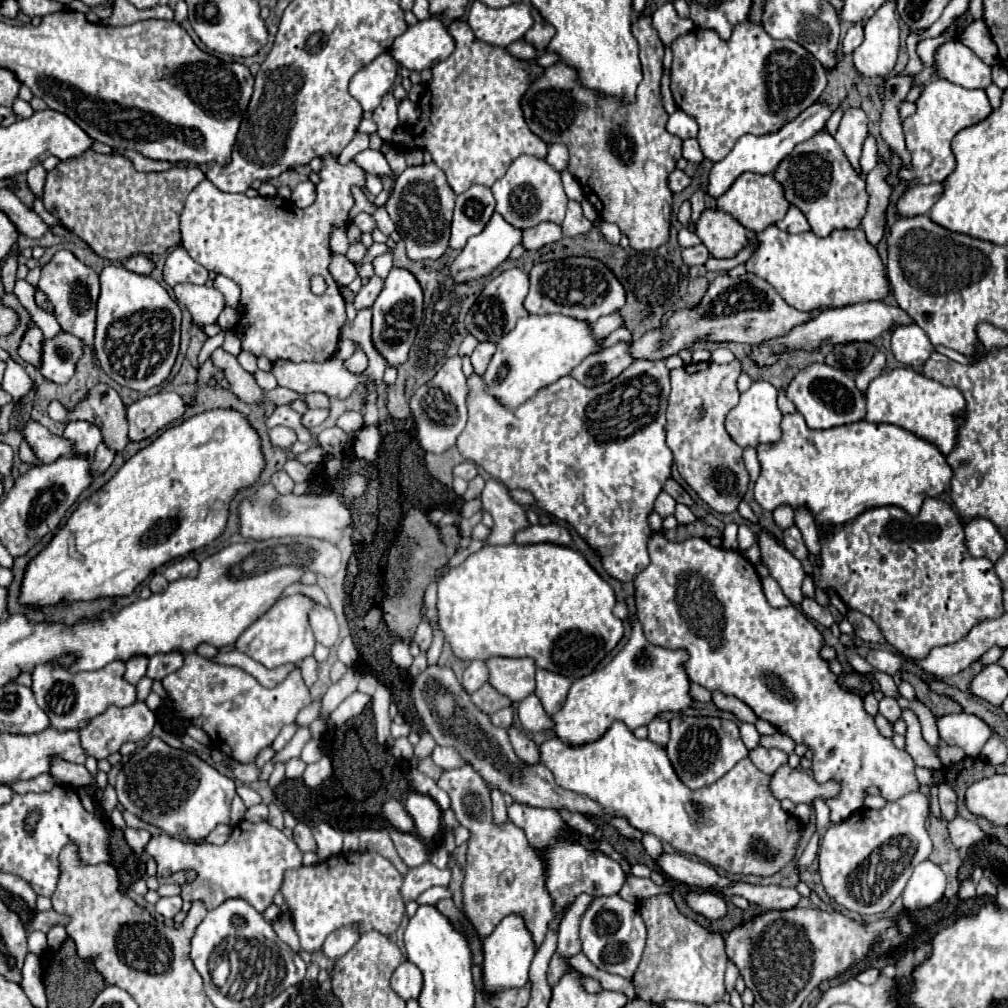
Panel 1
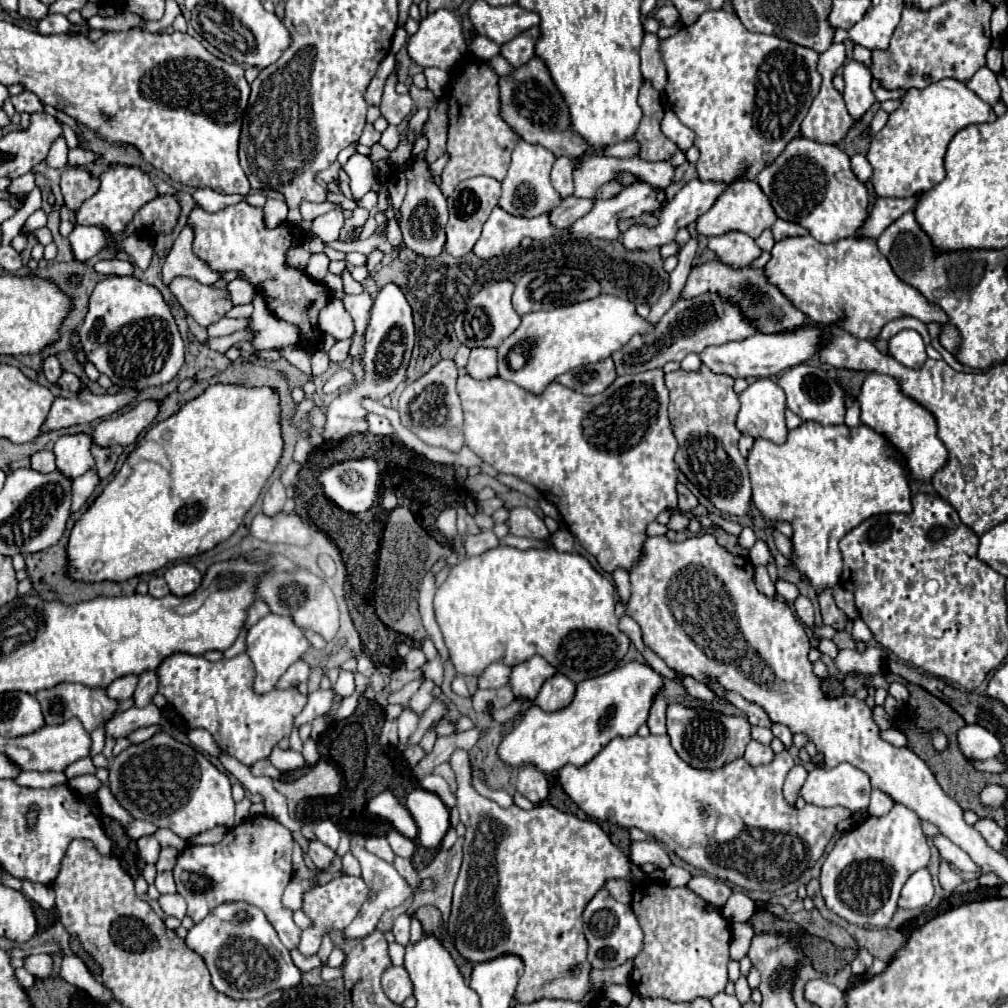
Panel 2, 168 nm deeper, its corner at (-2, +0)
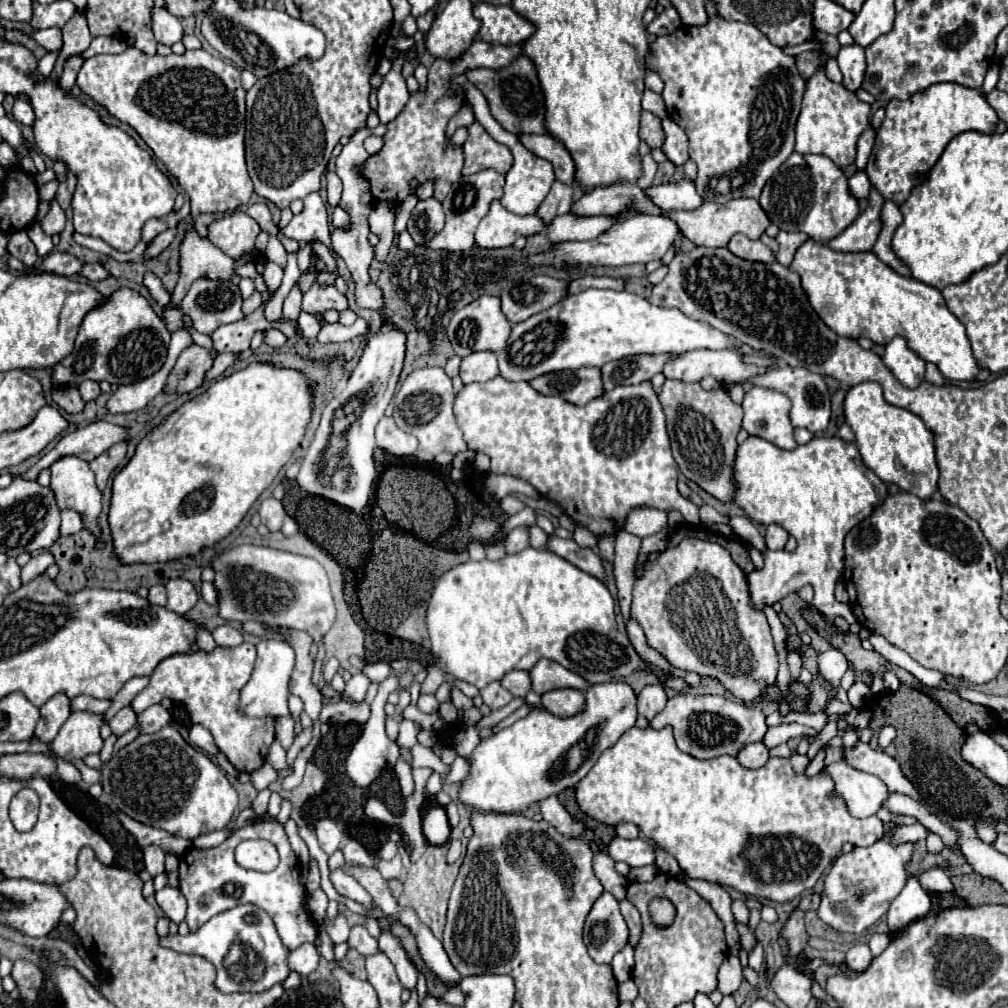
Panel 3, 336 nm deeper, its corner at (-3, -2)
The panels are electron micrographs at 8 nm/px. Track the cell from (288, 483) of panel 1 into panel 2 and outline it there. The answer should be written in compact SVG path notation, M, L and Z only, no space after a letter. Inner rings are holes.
M274 480L272 486L268 488L268 492L264 494L262 512L264 512L266 516L276 516L276 514L282 510L284 502L286 502L286 490L284 490L284 486L282 486L280 480Z

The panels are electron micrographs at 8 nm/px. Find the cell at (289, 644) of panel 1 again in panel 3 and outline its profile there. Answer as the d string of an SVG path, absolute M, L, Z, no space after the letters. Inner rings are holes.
M259 640L257 642L257 662L255 670L251 674L251 680L241 690L241 710L247 716L291 716L287 708L287 696L289 696L289 676L293 672L295 664L295 650L285 640Z

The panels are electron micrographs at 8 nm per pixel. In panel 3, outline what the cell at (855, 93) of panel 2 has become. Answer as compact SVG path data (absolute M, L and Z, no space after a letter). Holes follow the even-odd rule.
M843 46L837 56L841 74L843 74L843 86L849 92L857 92L861 88L863 76L865 76L865 54L861 46Z

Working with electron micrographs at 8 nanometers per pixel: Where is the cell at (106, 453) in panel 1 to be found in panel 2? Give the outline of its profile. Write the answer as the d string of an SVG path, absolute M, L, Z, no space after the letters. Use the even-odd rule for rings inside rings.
M90 470L84 476L72 480L72 512L78 512L86 504L96 484L98 484L96 470Z

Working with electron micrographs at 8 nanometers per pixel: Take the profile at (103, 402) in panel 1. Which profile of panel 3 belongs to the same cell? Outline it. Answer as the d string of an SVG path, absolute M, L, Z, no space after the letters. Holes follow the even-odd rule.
M119 442L119 444L115 444L113 448L109 448L105 454L97 456L91 462L91 470L97 476L97 488L99 490L105 490L111 474L115 472L115 468L119 466L119 462L125 458L125 450L127 450L127 444L125 442Z

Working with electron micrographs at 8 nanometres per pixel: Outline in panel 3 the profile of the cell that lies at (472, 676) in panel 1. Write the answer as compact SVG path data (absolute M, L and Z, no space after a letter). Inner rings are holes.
M511 670L509 674L505 674L505 676L501 678L501 686L507 688L513 696L525 698L525 694L531 690L531 678L529 678L529 672L523 672L523 670Z

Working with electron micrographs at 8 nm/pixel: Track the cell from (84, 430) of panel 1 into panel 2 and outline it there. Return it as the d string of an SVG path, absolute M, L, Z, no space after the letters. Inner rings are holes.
M74 434L74 436L62 436L54 444L54 456L56 456L56 470L62 472L66 478L74 480L88 470L94 468L94 458L90 454L92 442L86 434Z

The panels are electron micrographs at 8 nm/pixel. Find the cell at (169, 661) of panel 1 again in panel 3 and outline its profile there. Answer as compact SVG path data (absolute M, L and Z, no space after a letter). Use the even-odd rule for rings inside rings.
M129 704L129 706L121 708L121 710L111 718L109 726L111 726L113 734L121 736L121 734L125 734L131 726L135 726L135 722L137 722L137 714L135 714L135 710L133 710L131 704Z

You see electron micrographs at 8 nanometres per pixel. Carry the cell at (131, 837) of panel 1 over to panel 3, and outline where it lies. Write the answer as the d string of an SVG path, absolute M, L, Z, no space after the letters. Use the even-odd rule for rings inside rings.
M147 846L143 850L145 854L145 868L151 876L157 876L157 874L163 874L165 872L165 856L167 852L161 850L161 846Z

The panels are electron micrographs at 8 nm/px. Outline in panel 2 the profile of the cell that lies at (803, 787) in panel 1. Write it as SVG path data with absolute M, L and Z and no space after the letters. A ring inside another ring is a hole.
M838 764L834 768L814 768L804 782L800 796L814 806L844 806L852 812L868 808L870 778L852 764Z

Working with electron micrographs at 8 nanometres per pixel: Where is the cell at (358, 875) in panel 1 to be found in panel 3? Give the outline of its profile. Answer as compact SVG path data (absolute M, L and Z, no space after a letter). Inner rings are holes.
M305 942L301 944L297 950L293 950L289 954L289 968L299 972L303 978L307 978L313 970L317 970L317 964L319 964L319 952L315 948L315 944L311 942Z

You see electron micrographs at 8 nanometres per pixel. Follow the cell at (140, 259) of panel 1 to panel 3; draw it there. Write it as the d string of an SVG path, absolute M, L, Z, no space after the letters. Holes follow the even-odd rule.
M85 264L81 274L91 282L99 282L99 280L109 278L109 272L103 268L103 264Z

